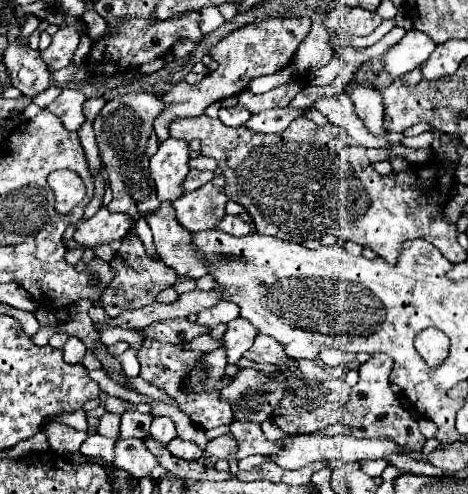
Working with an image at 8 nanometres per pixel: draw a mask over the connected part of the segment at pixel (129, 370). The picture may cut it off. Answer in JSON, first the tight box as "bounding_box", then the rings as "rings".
{"bounding_box":[117,348,140,377],"rings":[[[129,348],[127,351],[117,356],[118,361],[123,367],[124,373],[128,377],[136,377],[140,373],[140,365],[136,356],[136,352]]]}

